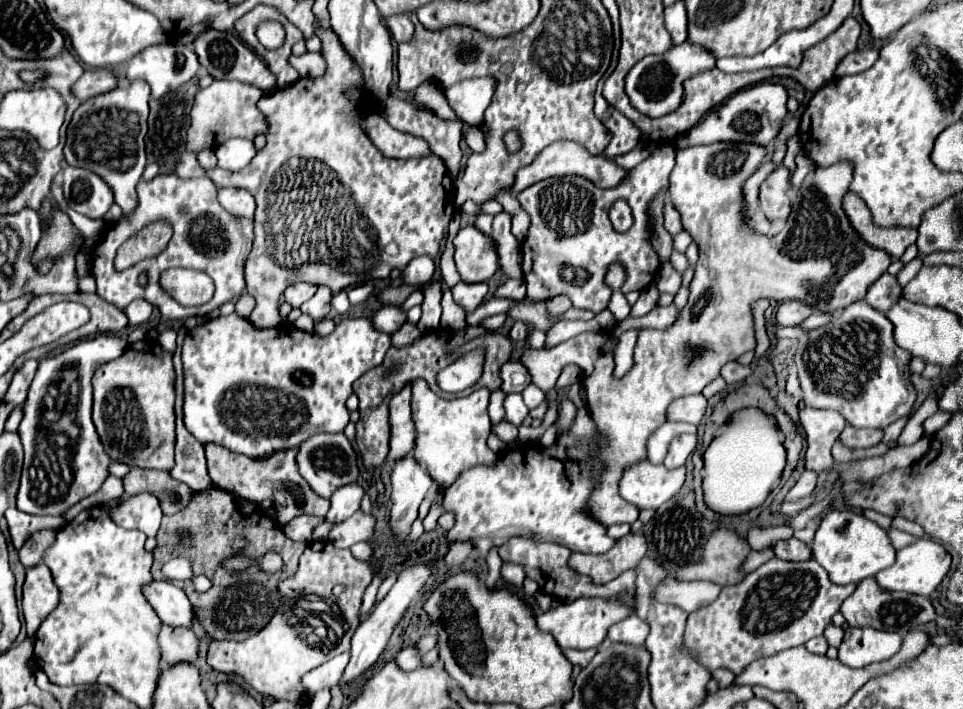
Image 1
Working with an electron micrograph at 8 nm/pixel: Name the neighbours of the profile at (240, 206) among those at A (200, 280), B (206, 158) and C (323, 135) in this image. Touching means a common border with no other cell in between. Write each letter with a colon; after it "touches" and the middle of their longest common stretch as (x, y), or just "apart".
A: apart
B: apart
C: touches (247, 191)

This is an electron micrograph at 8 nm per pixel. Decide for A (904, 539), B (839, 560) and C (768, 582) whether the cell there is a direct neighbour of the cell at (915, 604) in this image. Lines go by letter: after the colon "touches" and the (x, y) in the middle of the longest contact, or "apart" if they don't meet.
A: apart
B: touches (865, 578)
C: touches (847, 597)

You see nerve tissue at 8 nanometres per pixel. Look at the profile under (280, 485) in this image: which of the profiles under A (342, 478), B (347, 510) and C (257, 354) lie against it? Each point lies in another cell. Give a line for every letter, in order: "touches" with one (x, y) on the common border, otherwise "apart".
A: touches (305, 480)
B: touches (328, 507)
C: touches (232, 451)

